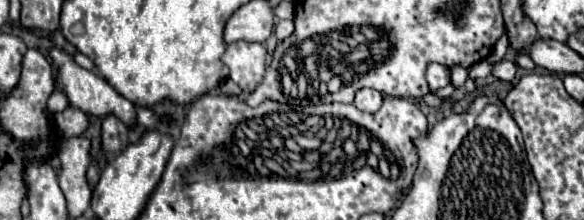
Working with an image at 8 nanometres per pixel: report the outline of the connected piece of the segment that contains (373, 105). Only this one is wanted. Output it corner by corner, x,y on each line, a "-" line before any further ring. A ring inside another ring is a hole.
362,87
356,91
356,99
354,99
354,105
360,109
360,111
366,111
366,113
376,113
382,105
382,95
374,89
368,89
368,87

